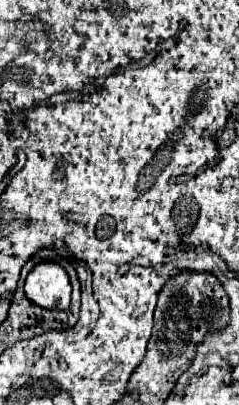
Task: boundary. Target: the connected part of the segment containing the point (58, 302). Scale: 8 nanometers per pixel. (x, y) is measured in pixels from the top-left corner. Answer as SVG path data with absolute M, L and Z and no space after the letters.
M42 261L26 277L26 297L46 309L68 309L70 277L60 263Z

